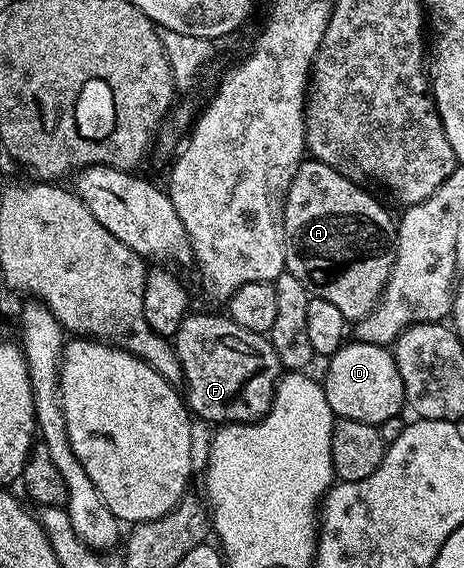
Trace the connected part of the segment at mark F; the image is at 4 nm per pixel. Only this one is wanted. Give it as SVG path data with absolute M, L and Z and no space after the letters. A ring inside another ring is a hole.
M186 313L183 324L175 335L175 362L179 374L185 377L183 397L192 413L198 419L212 424L228 424L230 422L256 422L273 406L273 393L281 380L283 367L275 348L268 337L255 332L247 332L247 328L235 324L224 313L193 314Z

